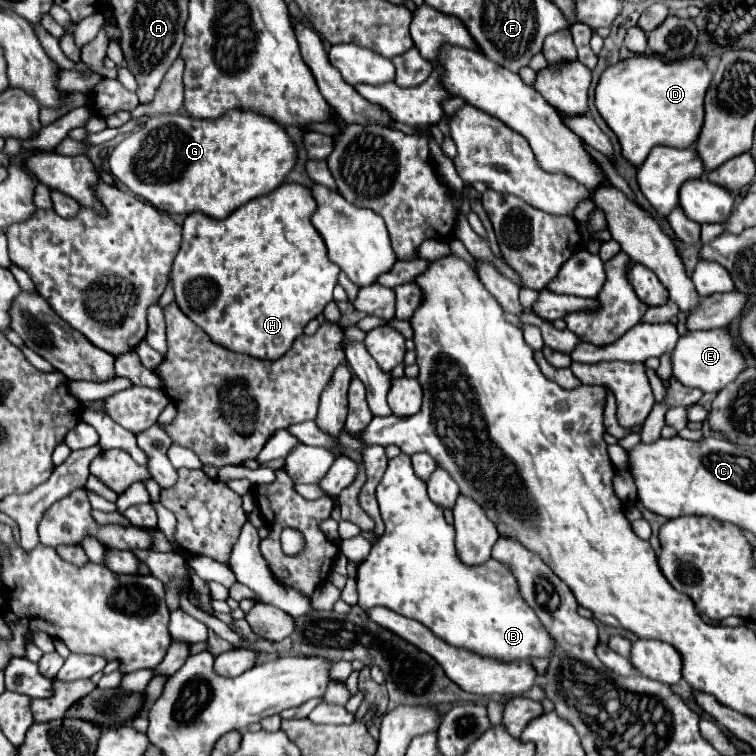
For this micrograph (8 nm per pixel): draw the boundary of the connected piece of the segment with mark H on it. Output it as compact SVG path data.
M281 184L273 192L259 196L225 220L191 212L183 222L181 250L173 260L171 278L179 308L199 326L209 338L233 352L249 354L261 360L277 360L299 338L309 320L317 318L333 300L339 266L329 262L321 234L311 224L317 204L309 188L301 184Z

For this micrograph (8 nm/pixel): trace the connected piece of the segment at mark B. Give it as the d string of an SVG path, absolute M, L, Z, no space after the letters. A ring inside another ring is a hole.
M399 454L397 458L389 460L387 472L377 486L377 500L379 500L379 508L381 508L381 518L385 522L385 534L373 544L367 560L363 560L359 564L359 570L357 570L357 592L359 592L359 606L361 608L385 606L385 608L391 608L393 612L401 612L401 616L407 616L407 618L413 618L413 620L425 624L435 636L443 638L451 646L467 648L479 656L493 656L495 660L503 660L503 662L551 658L551 652L555 648L555 640L551 640L551 634L543 628L541 620L535 616L535 610L523 600L523 596L519 596L519 584L515 584L515 576L511 576L511 572L507 572L507 564L499 564L499 560L495 560L495 558L491 558L491 560L487 560L487 564L479 564L479 566L467 566L467 564L459 562L459 554L455 548L455 528L445 522L443 508L439 508L439 504L431 504L431 498L427 496L427 488L425 488L423 480L419 480L419 476L415 476L415 470L411 468L411 458L407 454Z

